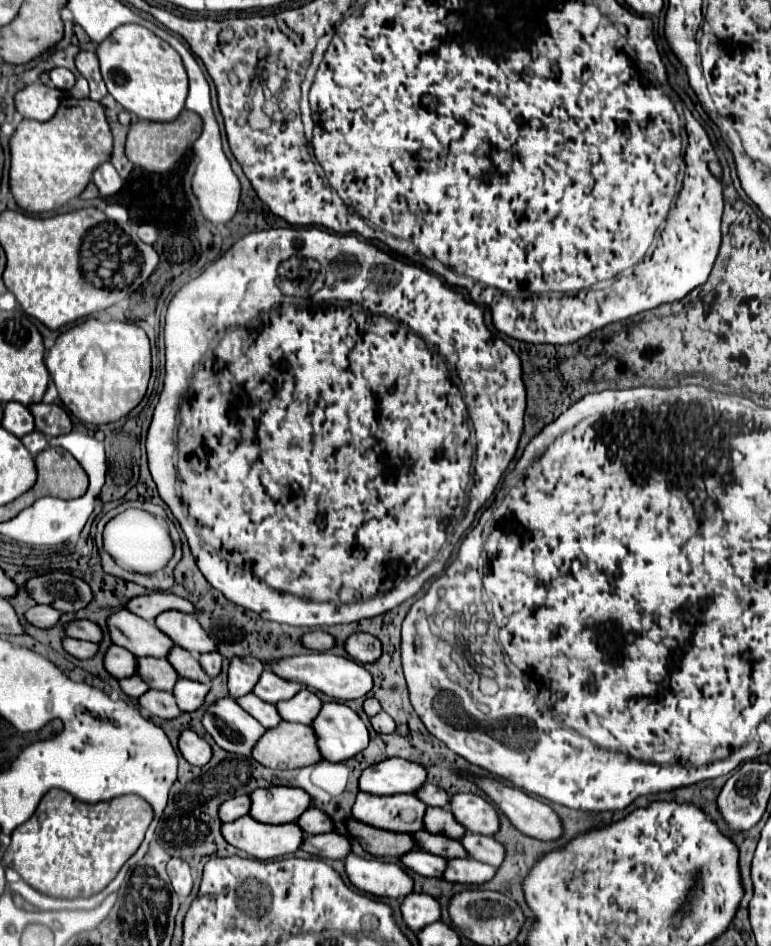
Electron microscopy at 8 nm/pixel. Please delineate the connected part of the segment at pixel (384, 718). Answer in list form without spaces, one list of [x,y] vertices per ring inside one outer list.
[[[381,711],[377,717],[371,719],[371,725],[375,731],[379,733],[393,733],[395,731],[395,721],[393,717],[389,717],[385,711]]]

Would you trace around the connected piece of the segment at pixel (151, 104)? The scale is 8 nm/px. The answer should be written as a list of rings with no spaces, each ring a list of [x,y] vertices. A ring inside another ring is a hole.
[[[121,25],[97,45],[101,75],[115,97],[129,113],[147,121],[173,121],[185,107],[187,71],[179,53],[155,33],[141,25]]]

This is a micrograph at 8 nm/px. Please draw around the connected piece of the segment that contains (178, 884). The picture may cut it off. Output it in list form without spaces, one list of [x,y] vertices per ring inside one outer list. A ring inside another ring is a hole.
[[[171,859],[167,863],[167,873],[169,873],[169,879],[171,879],[175,893],[179,897],[189,897],[191,887],[193,887],[193,877],[191,877],[189,865],[181,859]]]

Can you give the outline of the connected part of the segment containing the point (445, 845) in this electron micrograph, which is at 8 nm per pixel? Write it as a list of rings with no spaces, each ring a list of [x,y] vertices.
[[[429,831],[413,833],[413,837],[421,837],[421,849],[425,849],[425,851],[429,851],[433,855],[441,855],[445,859],[469,857],[465,847],[457,839],[451,839],[451,837],[445,837],[445,835],[433,835]]]

